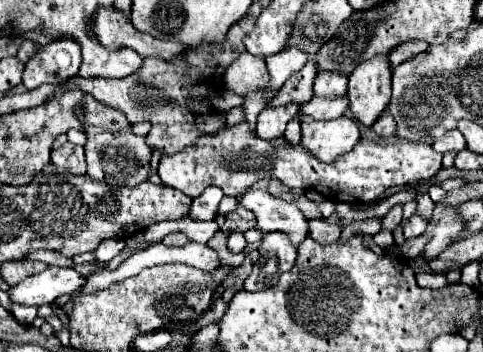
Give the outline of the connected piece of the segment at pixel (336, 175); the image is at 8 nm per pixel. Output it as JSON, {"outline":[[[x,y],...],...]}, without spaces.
{"outline":[[[242,122],[234,128],[224,128],[218,134],[212,136],[202,136],[194,146],[188,146],[184,150],[180,150],[174,156],[164,156],[160,160],[158,166],[158,176],[162,178],[164,184],[184,192],[190,198],[196,198],[204,192],[204,188],[208,186],[218,186],[224,190],[226,196],[242,196],[248,188],[252,188],[256,182],[260,182],[262,178],[278,178],[284,186],[288,188],[300,188],[300,190],[316,190],[320,192],[324,198],[332,200],[332,202],[346,202],[346,204],[354,204],[354,202],[372,202],[376,200],[384,190],[398,186],[398,184],[410,184],[410,182],[422,182],[422,180],[430,180],[438,170],[442,168],[442,156],[438,152],[434,152],[428,144],[410,144],[410,142],[368,142],[368,140],[360,140],[352,152],[340,156],[336,162],[332,164],[324,164],[318,158],[310,156],[300,144],[298,146],[290,146],[290,144],[282,144],[282,146],[274,146],[268,140],[258,138],[254,132],[248,130],[248,124]]]}

